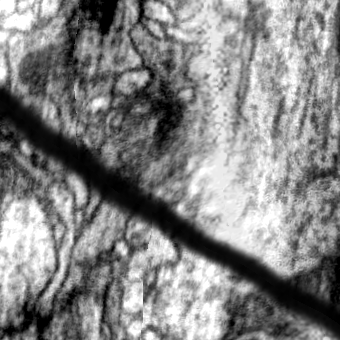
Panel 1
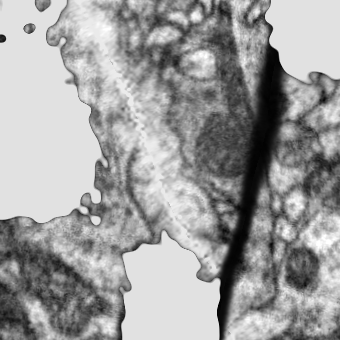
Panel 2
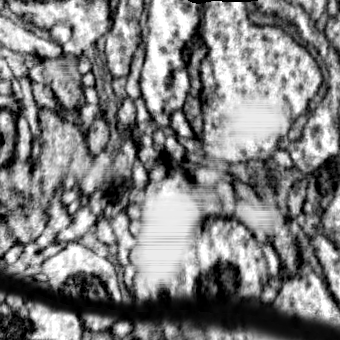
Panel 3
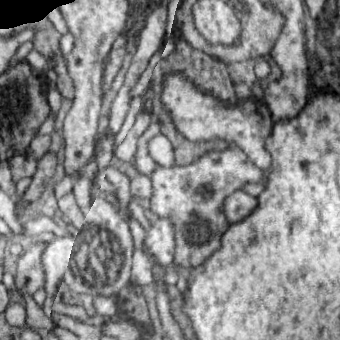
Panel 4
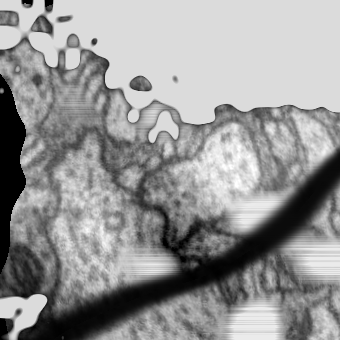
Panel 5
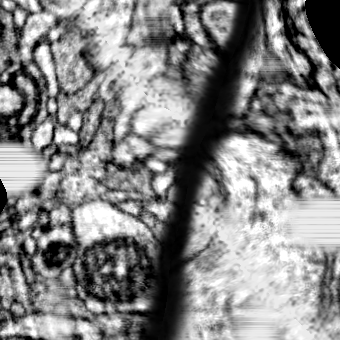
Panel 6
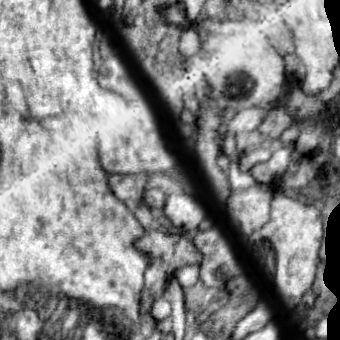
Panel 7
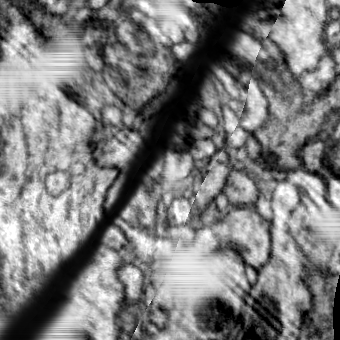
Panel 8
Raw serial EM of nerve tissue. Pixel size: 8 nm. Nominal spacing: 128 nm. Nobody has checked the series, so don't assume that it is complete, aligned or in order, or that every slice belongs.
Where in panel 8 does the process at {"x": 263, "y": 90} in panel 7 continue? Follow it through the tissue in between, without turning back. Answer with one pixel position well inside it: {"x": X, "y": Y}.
{"x": 240, "y": 62}

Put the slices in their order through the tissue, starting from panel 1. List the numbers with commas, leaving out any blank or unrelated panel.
1, 2, 7, 8, 5, 4, 6, 3

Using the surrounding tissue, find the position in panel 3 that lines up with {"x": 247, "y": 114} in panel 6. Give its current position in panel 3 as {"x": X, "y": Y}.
{"x": 314, "y": 197}

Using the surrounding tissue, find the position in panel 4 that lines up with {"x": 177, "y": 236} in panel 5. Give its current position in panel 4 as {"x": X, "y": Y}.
{"x": 249, "y": 155}

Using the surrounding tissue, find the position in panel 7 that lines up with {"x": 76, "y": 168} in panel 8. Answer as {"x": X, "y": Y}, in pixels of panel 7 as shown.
{"x": 79, "y": 107}

